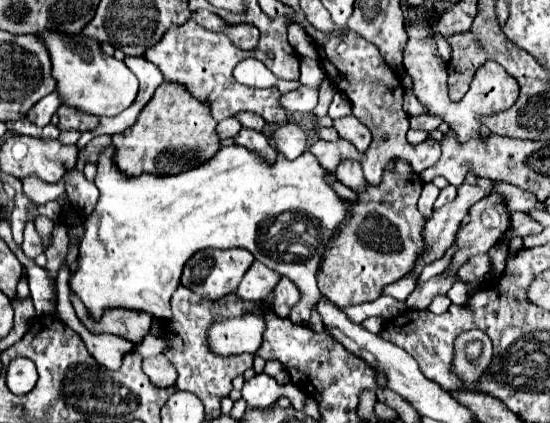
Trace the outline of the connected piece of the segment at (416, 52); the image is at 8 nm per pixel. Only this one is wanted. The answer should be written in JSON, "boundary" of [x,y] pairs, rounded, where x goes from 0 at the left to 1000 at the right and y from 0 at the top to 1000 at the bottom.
{"boundary":[[[780,47],[769,52],[755,52],[755,57],[740,57],[736,61],[744,95],[740,95],[740,113],[736,113],[736,137],[733,137],[733,156],[736,170],[747,180],[747,213],[758,227],[758,236],[773,251],[780,274],[798,274],[816,307],[824,307],[831,317],[831,331],[838,340],[853,336],[860,322],[889,322],[889,307],[878,298],[875,279],[904,270],[907,260],[922,260],[929,246],[936,246],[940,227],[944,227],[944,199],[933,180],[922,175],[922,165],[904,151],[904,147],[882,147],[875,156],[855,201],[855,208],[842,236],[824,241],[815,227],[815,170],[813,154],[795,128],[791,99],[787,90],[787,71],[780,66]]]}

